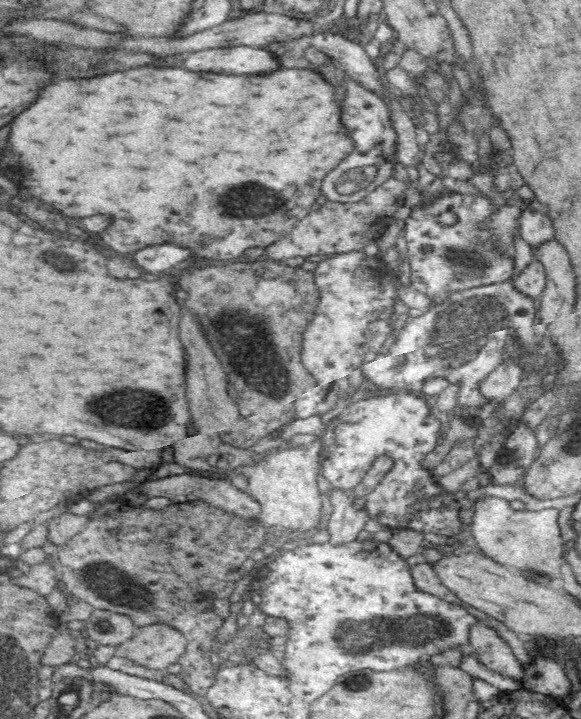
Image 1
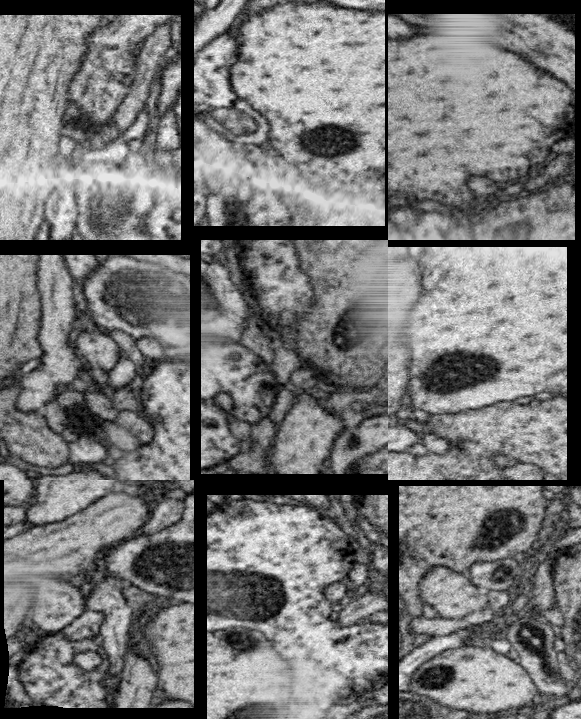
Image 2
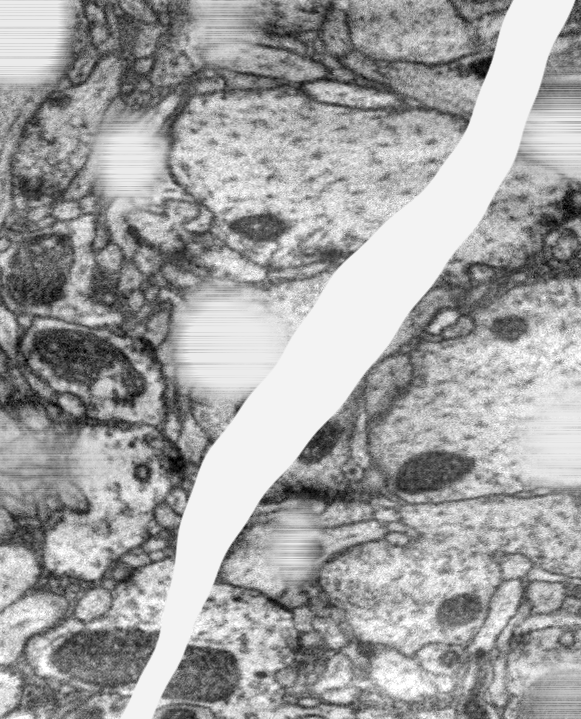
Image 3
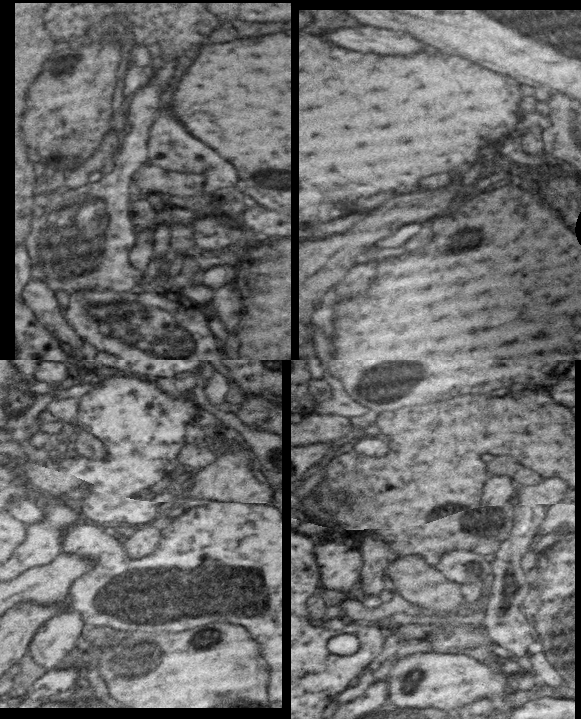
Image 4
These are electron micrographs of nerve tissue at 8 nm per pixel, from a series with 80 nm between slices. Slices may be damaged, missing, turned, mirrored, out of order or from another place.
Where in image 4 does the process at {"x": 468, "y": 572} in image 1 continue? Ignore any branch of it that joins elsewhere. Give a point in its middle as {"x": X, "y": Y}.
{"x": 50, "y": 584}

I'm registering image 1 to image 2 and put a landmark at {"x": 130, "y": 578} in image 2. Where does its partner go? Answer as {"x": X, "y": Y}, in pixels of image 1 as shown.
{"x": 468, "y": 642}

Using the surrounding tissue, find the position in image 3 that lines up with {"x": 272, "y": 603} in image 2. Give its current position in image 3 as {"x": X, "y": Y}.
{"x": 218, "y": 682}

